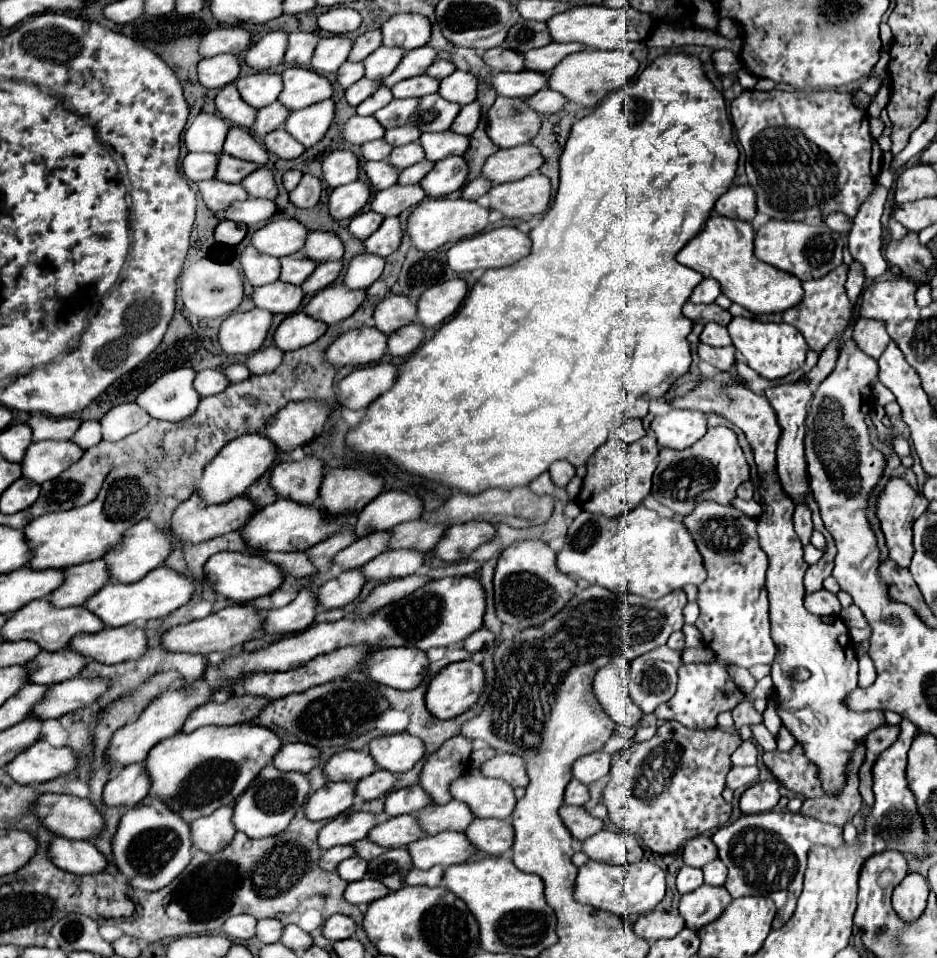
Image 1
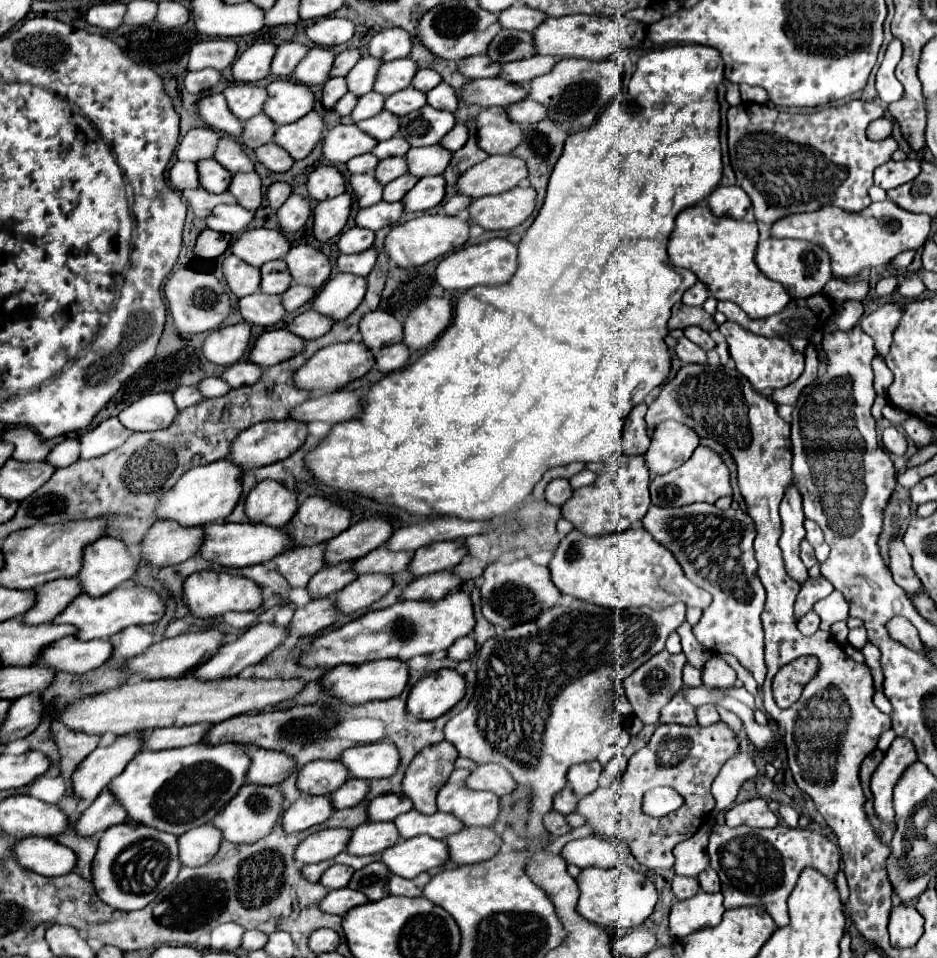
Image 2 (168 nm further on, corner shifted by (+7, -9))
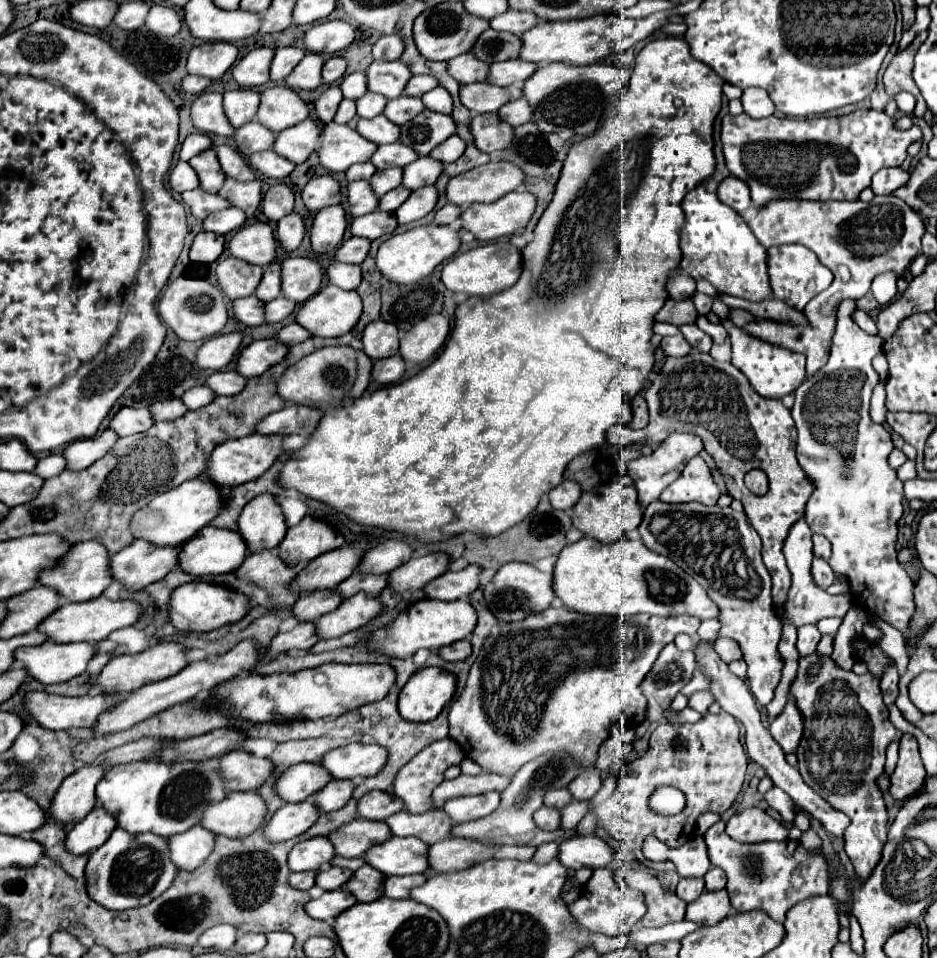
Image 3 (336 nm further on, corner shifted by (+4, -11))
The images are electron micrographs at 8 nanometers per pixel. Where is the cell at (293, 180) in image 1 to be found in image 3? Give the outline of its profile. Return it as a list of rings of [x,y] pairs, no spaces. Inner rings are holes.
[[[273,185],[263,197],[263,213],[269,221],[279,221],[293,211],[293,191],[287,185]]]

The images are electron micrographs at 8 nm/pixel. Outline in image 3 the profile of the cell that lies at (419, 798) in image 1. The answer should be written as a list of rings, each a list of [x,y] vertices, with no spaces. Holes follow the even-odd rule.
[[[371,791],[367,795],[363,795],[363,799],[357,805],[359,817],[363,819],[371,819],[371,821],[385,821],[387,817],[403,811],[405,805],[401,803],[401,799],[397,799],[395,795],[383,793],[383,791]]]

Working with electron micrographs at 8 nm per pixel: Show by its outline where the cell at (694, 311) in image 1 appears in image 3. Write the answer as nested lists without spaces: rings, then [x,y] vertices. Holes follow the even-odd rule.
[[[667,299],[667,303],[663,305],[663,309],[659,311],[659,315],[655,317],[657,321],[665,321],[665,323],[673,323],[673,325],[685,325],[685,323],[695,323],[699,317],[693,301],[673,301]]]

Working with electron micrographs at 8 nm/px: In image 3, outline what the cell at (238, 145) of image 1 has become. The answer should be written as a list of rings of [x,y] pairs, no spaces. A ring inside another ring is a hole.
[[[219,145],[217,147],[217,159],[219,159],[221,169],[225,171],[227,177],[233,177],[239,181],[255,179],[255,177],[245,177],[245,175],[255,175],[255,171],[247,165],[245,157],[239,155],[239,151],[233,149],[231,145]]]

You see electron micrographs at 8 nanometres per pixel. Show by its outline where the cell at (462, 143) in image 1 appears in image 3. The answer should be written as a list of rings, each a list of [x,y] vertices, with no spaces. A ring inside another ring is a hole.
[[[419,157],[403,169],[403,185],[411,191],[423,185],[433,185],[443,171],[443,163],[431,157]]]

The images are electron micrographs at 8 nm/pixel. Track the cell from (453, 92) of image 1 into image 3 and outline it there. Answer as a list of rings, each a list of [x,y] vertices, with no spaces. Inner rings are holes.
[[[435,87],[435,89],[431,89],[429,93],[425,93],[423,97],[421,97],[421,101],[423,101],[423,105],[427,107],[427,109],[431,109],[431,111],[435,111],[435,113],[451,113],[451,109],[453,109],[453,101],[451,101],[451,95],[445,91],[445,87]]]

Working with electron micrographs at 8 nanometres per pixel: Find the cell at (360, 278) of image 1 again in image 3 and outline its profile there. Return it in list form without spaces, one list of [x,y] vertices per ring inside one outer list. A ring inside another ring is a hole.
[[[335,285],[323,287],[301,305],[297,323],[317,337],[339,337],[351,331],[361,317],[361,299],[357,291],[345,291]]]

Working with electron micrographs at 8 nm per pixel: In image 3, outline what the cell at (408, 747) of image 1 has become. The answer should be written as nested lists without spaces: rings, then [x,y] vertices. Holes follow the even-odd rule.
[[[351,743],[327,753],[323,767],[335,779],[353,779],[353,777],[373,777],[387,765],[387,749],[377,743]]]

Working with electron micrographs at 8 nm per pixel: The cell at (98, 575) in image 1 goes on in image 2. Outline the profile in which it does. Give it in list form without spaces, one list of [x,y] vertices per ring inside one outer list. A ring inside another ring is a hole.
[[[54,579],[34,589],[34,605],[20,617],[26,625],[42,625],[52,621],[60,611],[64,611],[74,597],[82,593],[78,579]]]

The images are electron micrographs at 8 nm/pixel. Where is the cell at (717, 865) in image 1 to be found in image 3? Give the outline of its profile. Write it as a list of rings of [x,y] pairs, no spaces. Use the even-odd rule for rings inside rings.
[[[711,867],[711,871],[707,871],[707,875],[705,875],[703,879],[705,879],[705,889],[707,889],[707,891],[725,889],[725,883],[727,883],[725,873],[723,873],[723,869],[719,869],[719,867]]]

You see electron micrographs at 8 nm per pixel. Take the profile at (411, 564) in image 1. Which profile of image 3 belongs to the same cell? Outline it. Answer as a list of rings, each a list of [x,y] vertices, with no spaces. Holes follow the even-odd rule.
[[[363,591],[355,593],[351,599],[345,599],[331,615],[317,619],[317,633],[321,639],[339,637],[347,631],[355,631],[367,625],[381,611],[381,599],[369,597]]]

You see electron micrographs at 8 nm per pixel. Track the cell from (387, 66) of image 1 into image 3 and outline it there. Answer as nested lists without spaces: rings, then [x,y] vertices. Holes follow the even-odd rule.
[[[355,71],[351,75],[345,75],[339,87],[347,99],[355,101],[367,93],[367,77],[363,71]]]

